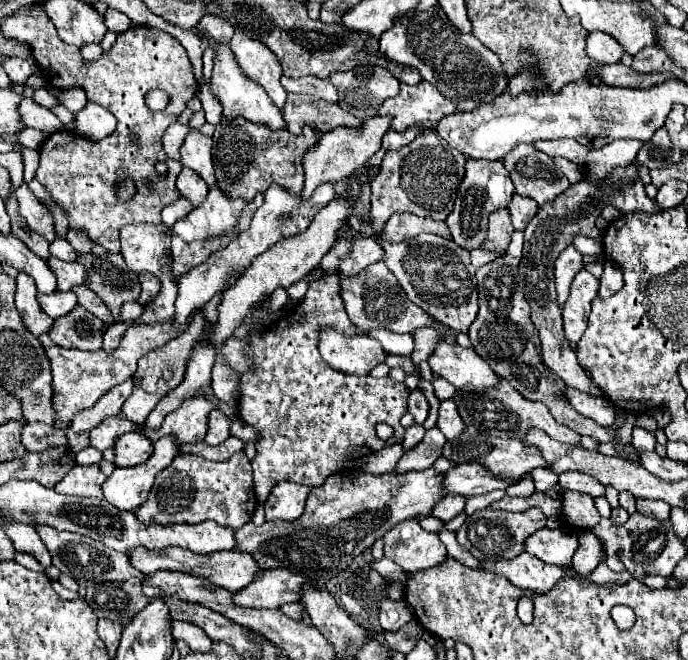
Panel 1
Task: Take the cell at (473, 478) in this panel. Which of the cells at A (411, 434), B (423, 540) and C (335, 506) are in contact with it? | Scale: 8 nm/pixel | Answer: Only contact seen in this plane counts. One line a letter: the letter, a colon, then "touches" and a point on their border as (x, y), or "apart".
A: apart
B: apart
C: touches (442, 485)

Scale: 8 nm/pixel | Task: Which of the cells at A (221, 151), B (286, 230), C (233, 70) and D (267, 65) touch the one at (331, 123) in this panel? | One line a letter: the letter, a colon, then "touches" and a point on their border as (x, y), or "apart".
A: touches (302, 131)
B: apart
C: touches (283, 119)
D: touches (285, 102)

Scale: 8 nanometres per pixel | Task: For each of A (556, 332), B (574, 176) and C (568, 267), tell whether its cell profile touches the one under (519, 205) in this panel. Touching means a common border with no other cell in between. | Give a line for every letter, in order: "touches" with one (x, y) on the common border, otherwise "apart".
A: touches (531, 218)
B: apart
C: apart

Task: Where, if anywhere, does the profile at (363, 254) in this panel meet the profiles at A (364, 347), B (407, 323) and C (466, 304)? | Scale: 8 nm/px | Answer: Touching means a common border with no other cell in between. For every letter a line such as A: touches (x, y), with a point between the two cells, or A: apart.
A: apart
B: touches (362, 271)
C: touches (382, 248)

